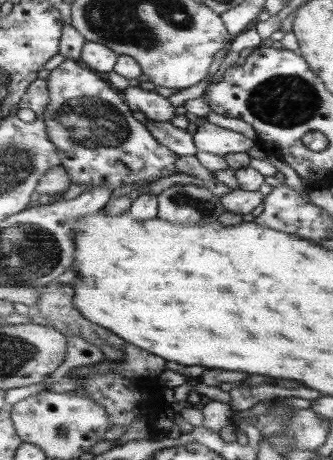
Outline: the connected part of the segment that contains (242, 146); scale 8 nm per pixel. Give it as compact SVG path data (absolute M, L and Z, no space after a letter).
M201 117L195 135L199 151L209 151L223 156L246 153L260 145L259 140L253 140L235 130L217 126L209 122L207 117Z

